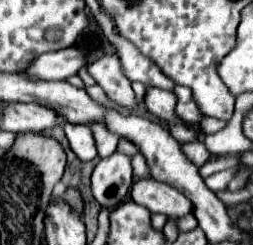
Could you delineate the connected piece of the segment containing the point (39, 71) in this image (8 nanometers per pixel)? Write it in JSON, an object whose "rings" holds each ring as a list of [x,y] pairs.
{"rings":[[[70,47],[70,49],[52,51],[36,57],[32,67],[26,71],[26,75],[36,75],[46,81],[52,81],[52,79],[64,81],[72,75],[78,75],[78,71],[86,65],[88,65],[86,53],[76,47]]]}

